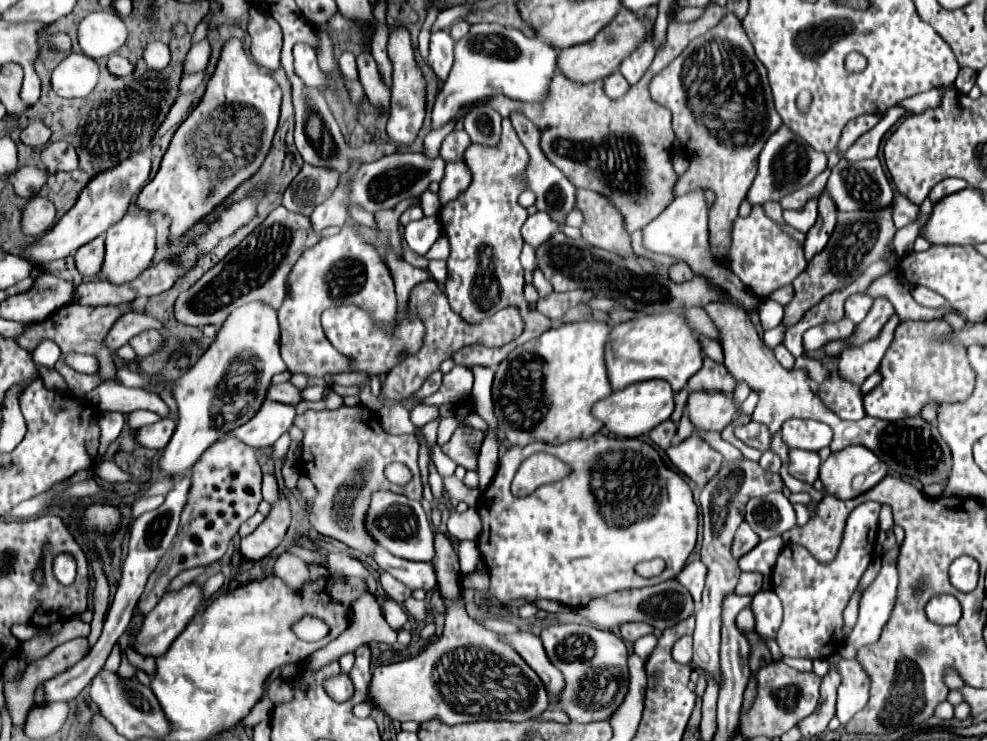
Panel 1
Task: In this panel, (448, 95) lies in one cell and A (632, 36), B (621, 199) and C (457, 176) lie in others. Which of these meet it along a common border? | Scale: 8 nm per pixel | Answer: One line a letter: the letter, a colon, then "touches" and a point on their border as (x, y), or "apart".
A: touches (555, 62)
B: touches (527, 102)
C: apart

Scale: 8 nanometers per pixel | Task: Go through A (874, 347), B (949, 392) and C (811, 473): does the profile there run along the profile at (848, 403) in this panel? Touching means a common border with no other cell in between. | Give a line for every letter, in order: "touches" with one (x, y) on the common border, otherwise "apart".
A: touches (841, 376)
B: touches (863, 405)
C: apart

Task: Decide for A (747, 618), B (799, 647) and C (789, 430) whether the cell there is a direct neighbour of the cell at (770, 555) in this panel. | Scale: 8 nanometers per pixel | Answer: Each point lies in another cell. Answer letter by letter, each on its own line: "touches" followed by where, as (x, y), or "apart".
A: apart
B: touches (776, 560)
C: apart

